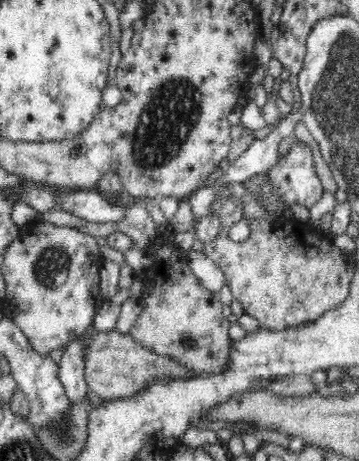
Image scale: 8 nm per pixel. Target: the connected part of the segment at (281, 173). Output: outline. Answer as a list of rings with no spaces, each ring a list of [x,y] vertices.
[[[294,143],[286,157],[267,171],[267,181],[283,205],[294,203],[310,209],[324,195],[324,187],[314,169],[312,149],[306,143]]]

